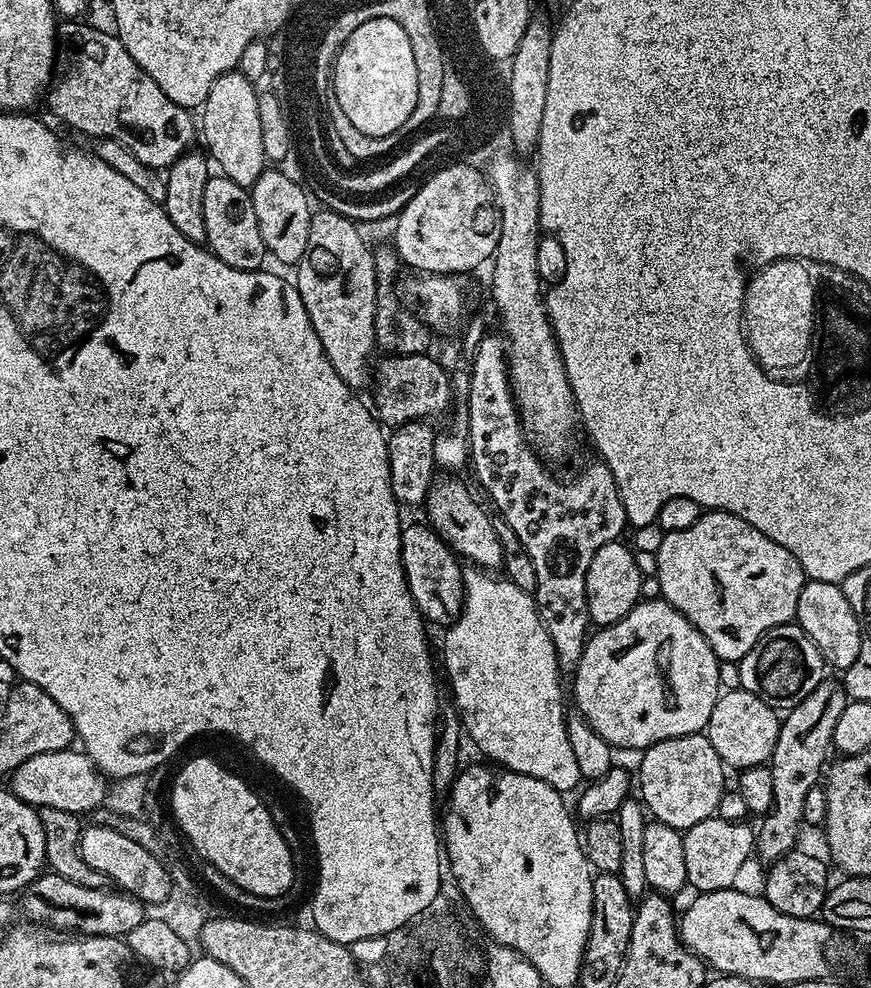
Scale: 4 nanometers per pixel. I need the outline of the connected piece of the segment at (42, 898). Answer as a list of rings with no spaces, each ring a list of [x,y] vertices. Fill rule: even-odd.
[[[41,874],[33,884],[28,885],[24,896],[24,912],[29,921],[51,926],[64,934],[82,936],[119,936],[127,937],[138,922],[146,919],[146,908],[135,896],[129,896],[120,890],[109,890],[107,887],[91,889],[80,886],[77,882],[55,874]]]

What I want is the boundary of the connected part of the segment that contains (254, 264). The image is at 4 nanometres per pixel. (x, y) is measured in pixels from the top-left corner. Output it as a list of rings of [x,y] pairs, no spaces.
[[[222,174],[209,175],[206,191],[202,194],[202,215],[206,218],[206,247],[215,256],[222,258],[226,266],[234,266],[234,270],[251,272],[265,267],[266,249],[262,242],[262,230],[258,230],[258,214],[254,214],[254,202],[249,189],[238,186],[238,182]]]

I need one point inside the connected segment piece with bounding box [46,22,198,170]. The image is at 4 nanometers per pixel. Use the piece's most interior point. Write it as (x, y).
(101, 91)

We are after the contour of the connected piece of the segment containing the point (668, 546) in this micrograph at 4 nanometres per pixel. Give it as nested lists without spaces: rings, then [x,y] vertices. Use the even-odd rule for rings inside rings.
[[[704,510],[701,511],[698,522],[694,522],[694,526],[686,526],[686,530],[665,532],[659,538],[661,539],[660,545],[656,548],[656,580],[660,583],[659,595],[670,606],[674,606],[674,610],[681,612],[698,630],[698,634],[702,634],[702,638],[706,638],[706,642],[710,642],[710,650],[714,650],[714,654],[721,662],[728,662],[728,660],[739,662],[771,628],[795,621],[798,610],[798,594],[802,594],[806,583],[802,566],[798,562],[798,558],[794,558],[794,554],[790,554],[790,550],[786,550],[786,546],[778,546],[778,542],[766,538],[766,534],[762,534],[762,530],[750,526],[750,522],[729,512]]]

